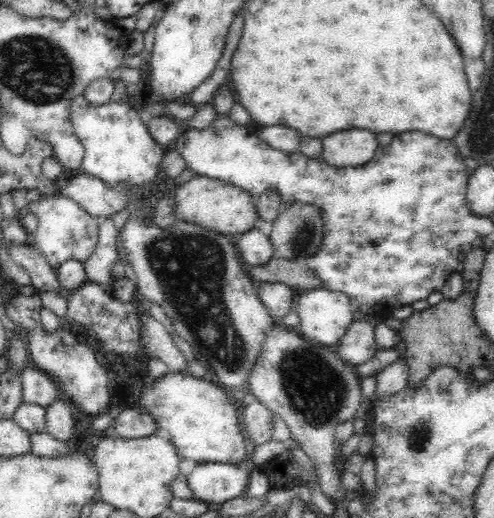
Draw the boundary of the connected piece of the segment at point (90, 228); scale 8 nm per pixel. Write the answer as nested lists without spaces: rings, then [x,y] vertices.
[[[51,194],[51,196],[40,196],[25,206],[25,212],[37,215],[38,227],[30,236],[30,245],[33,250],[43,254],[47,263],[57,273],[59,266],[67,260],[87,261],[95,251],[99,242],[98,224],[101,220],[91,216],[85,209],[81,208],[68,196]]]

